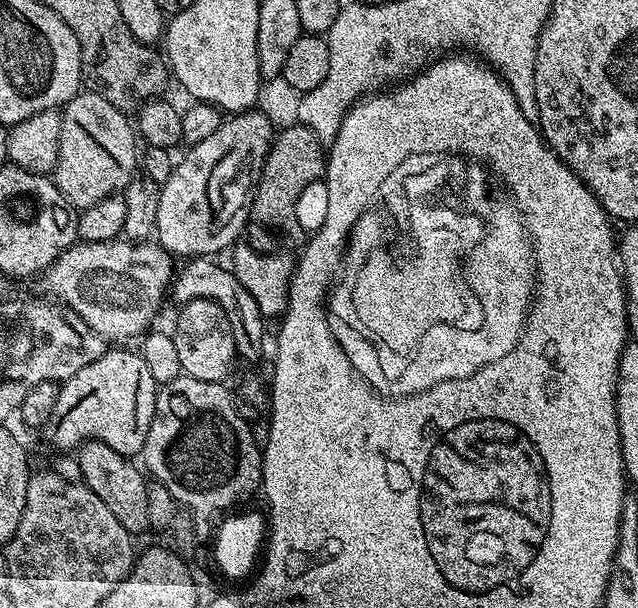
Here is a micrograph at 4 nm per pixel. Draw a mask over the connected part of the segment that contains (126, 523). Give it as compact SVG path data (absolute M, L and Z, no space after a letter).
M99 440L86 441L81 448L77 449L76 455L80 462L81 481L97 494L100 502L104 502L104 506L108 506L112 514L116 514L120 526L124 526L124 530L128 530L131 534L147 531L150 528L146 493L148 480L143 469L139 465L138 469L131 457L112 450L112 446Z

